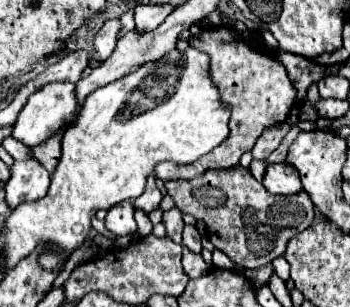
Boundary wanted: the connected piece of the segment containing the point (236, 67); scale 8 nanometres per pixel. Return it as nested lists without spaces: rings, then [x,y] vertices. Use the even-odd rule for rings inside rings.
[[[216,28],[216,30],[204,30],[200,38],[190,40],[190,44],[198,50],[204,50],[210,56],[210,72],[220,88],[220,96],[224,102],[230,104],[232,116],[230,116],[230,136],[212,152],[204,154],[204,158],[198,158],[192,164],[158,164],[156,166],[156,178],[160,180],[174,180],[174,178],[196,178],[202,172],[210,168],[228,170],[230,166],[240,164],[240,156],[244,152],[250,152],[258,136],[270,128],[278,126],[286,120],[294,100],[296,100],[296,88],[288,78],[286,68],[280,60],[260,54],[252,50],[246,42],[242,42],[234,30],[230,28]]]

